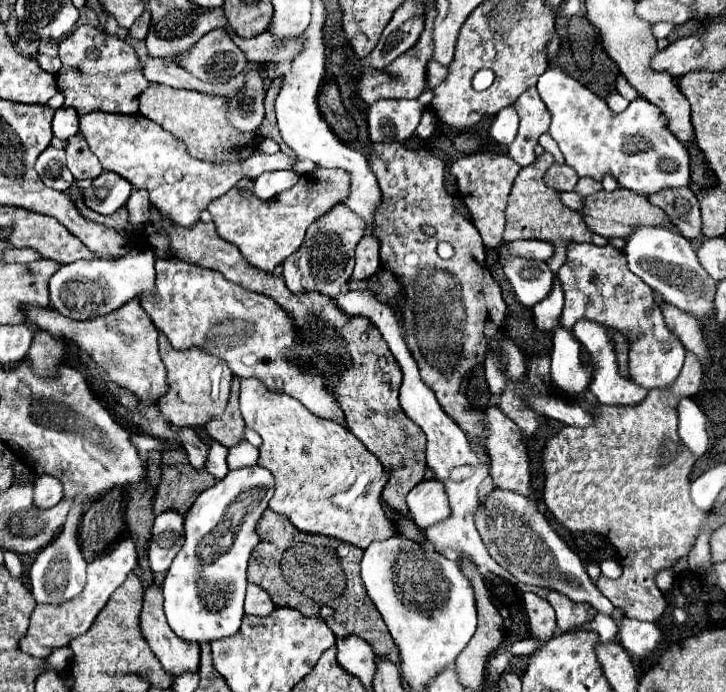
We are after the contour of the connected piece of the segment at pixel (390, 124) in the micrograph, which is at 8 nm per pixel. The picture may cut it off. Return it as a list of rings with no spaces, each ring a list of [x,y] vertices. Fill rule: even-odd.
[[[431,92],[415,100],[377,100],[367,106],[367,128],[371,142],[403,142],[415,134]]]

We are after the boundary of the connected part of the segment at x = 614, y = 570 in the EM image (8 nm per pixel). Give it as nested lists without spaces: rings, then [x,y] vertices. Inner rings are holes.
[[[609,560],[609,562],[601,562],[601,572],[603,572],[607,578],[615,580],[615,578],[621,576],[623,568],[621,568],[621,564],[619,564],[617,560]]]

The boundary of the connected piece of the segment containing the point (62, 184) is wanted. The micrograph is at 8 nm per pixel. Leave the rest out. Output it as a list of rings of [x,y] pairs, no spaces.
[[[51,146],[45,148],[37,158],[35,170],[43,184],[57,192],[67,192],[75,184],[73,174],[69,174],[69,168],[65,166],[65,150],[57,150]]]

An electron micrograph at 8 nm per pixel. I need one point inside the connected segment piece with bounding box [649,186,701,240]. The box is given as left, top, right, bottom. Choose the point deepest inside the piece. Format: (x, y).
(680, 204)

